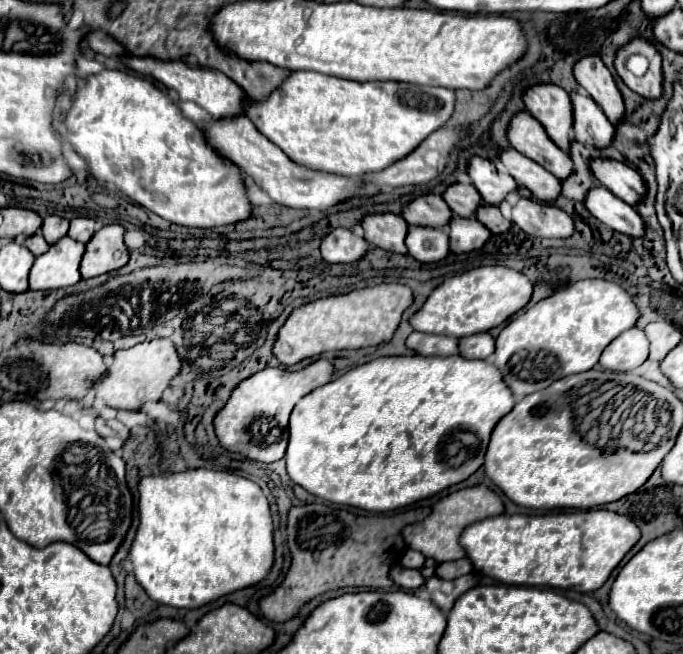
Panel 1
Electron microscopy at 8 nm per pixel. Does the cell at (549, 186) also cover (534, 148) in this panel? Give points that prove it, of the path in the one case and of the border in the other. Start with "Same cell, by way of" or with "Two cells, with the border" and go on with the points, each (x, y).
Two cells, with the border (510, 146), (523, 153), (526, 157), (533, 159), (561, 180)

